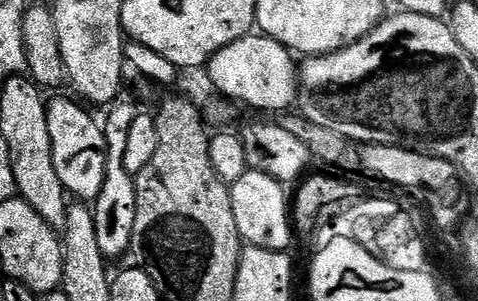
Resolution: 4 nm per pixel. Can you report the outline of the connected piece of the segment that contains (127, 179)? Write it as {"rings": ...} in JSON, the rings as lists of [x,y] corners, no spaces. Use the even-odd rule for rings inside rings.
{"rings":[[[130,92],[119,94],[105,111],[106,171],[103,187],[94,199],[92,209],[96,220],[96,241],[100,243],[100,252],[108,260],[114,260],[129,251],[132,227],[136,225],[135,175],[129,174],[124,168],[124,151],[128,144],[128,131],[132,128],[132,120],[136,120],[138,113],[140,102]]]}

